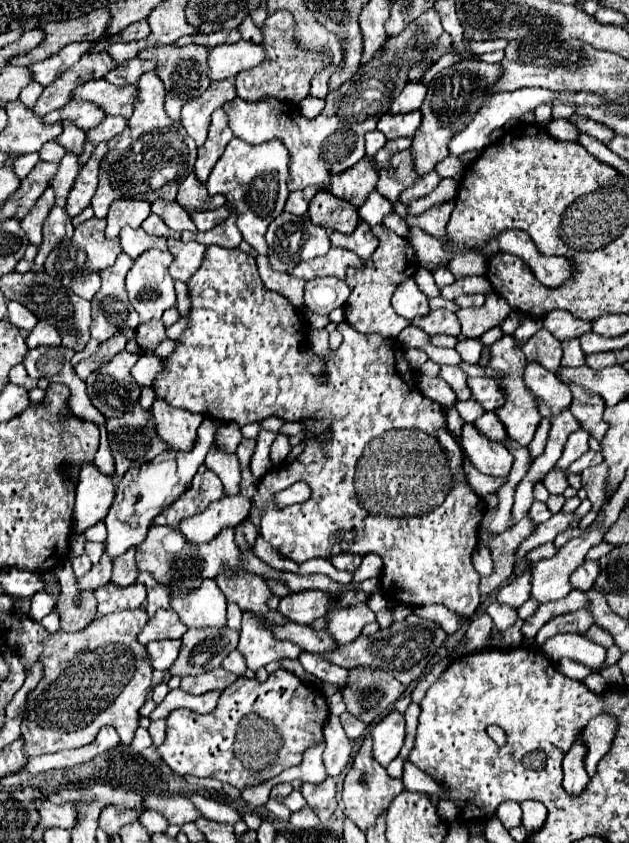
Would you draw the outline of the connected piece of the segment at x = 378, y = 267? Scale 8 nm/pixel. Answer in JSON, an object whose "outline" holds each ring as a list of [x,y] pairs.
{"outline":[[[377,225],[372,232],[379,238],[380,243],[374,255],[366,261],[366,269],[346,271],[346,285],[350,287],[352,293],[344,303],[344,315],[346,321],[360,333],[380,333],[388,339],[396,339],[398,333],[410,325],[410,321],[396,315],[396,311],[390,307],[390,297],[402,281],[406,281],[416,273],[418,263],[412,245],[404,237],[396,235],[394,231],[386,229],[383,225]]]}

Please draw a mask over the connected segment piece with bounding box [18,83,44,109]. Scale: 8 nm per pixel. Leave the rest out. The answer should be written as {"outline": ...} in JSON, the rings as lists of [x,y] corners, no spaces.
{"outline":[[[30,83],[30,85],[26,85],[24,89],[22,89],[22,93],[20,93],[20,101],[24,103],[24,107],[34,107],[34,103],[36,103],[36,99],[40,97],[40,91],[42,91],[44,87],[40,87],[38,83]]]}

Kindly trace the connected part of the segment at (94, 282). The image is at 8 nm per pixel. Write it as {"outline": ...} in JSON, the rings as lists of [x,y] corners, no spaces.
{"outline":[[[90,272],[84,277],[65,277],[62,279],[62,284],[74,291],[78,297],[90,301],[100,289],[100,275],[96,272]]]}

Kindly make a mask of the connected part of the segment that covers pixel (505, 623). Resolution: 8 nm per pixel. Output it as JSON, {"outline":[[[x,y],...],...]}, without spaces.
{"outline":[[[492,601],[486,611],[488,611],[488,615],[490,615],[492,621],[494,621],[494,625],[496,625],[500,631],[508,629],[508,627],[514,625],[514,621],[518,619],[518,611],[516,611],[516,609],[506,607],[506,605],[500,605],[498,601]]]}

